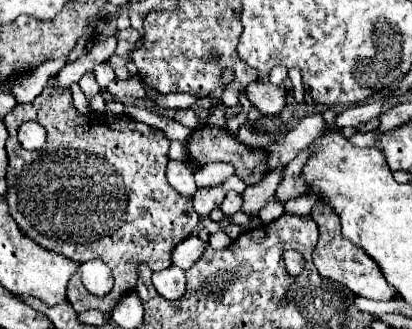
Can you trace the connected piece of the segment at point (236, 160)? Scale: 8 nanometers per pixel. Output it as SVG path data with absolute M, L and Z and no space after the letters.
M198 126L192 138L188 140L188 152L190 152L190 158L196 160L200 166L210 162L232 162L236 168L236 174L248 184L260 182L266 172L264 148L252 150L220 128Z

